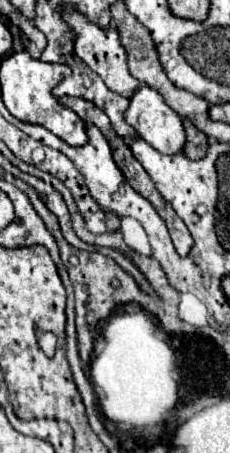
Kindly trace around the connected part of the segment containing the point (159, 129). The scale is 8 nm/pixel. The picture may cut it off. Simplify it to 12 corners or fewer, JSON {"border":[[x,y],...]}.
{"border":[[142,85],[124,113],[136,135],[164,155],[186,143],[182,119]]}

